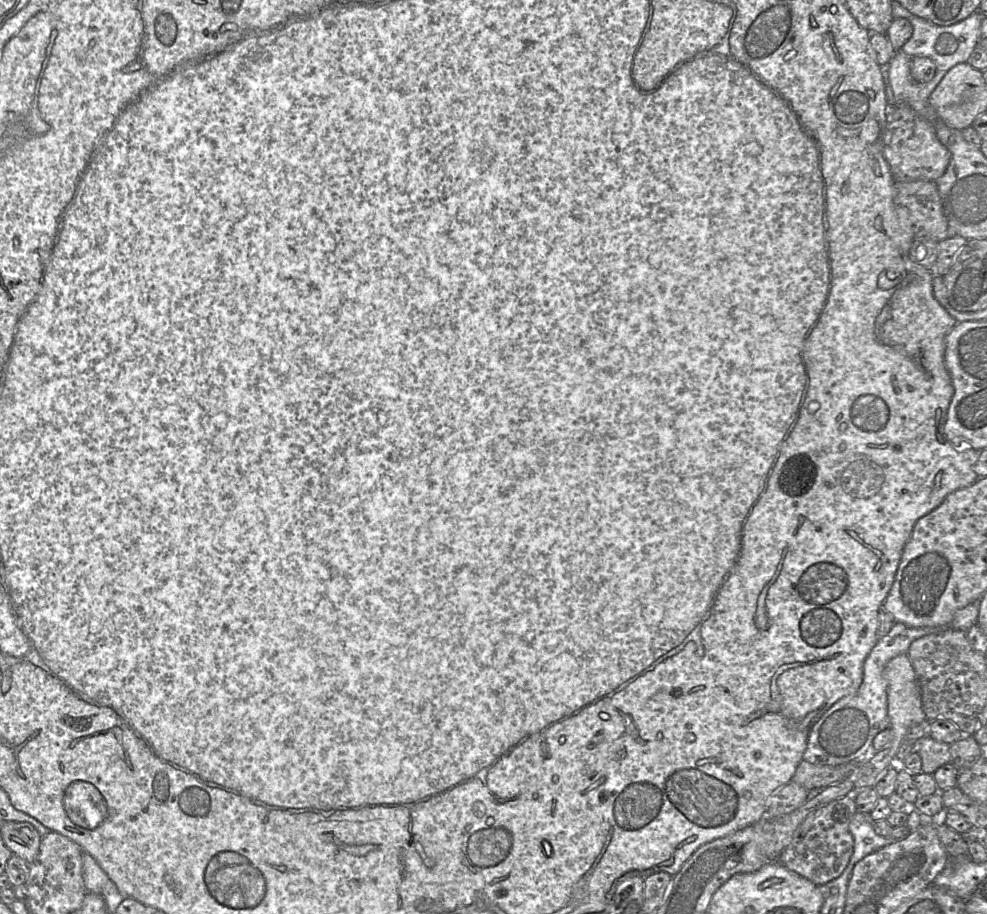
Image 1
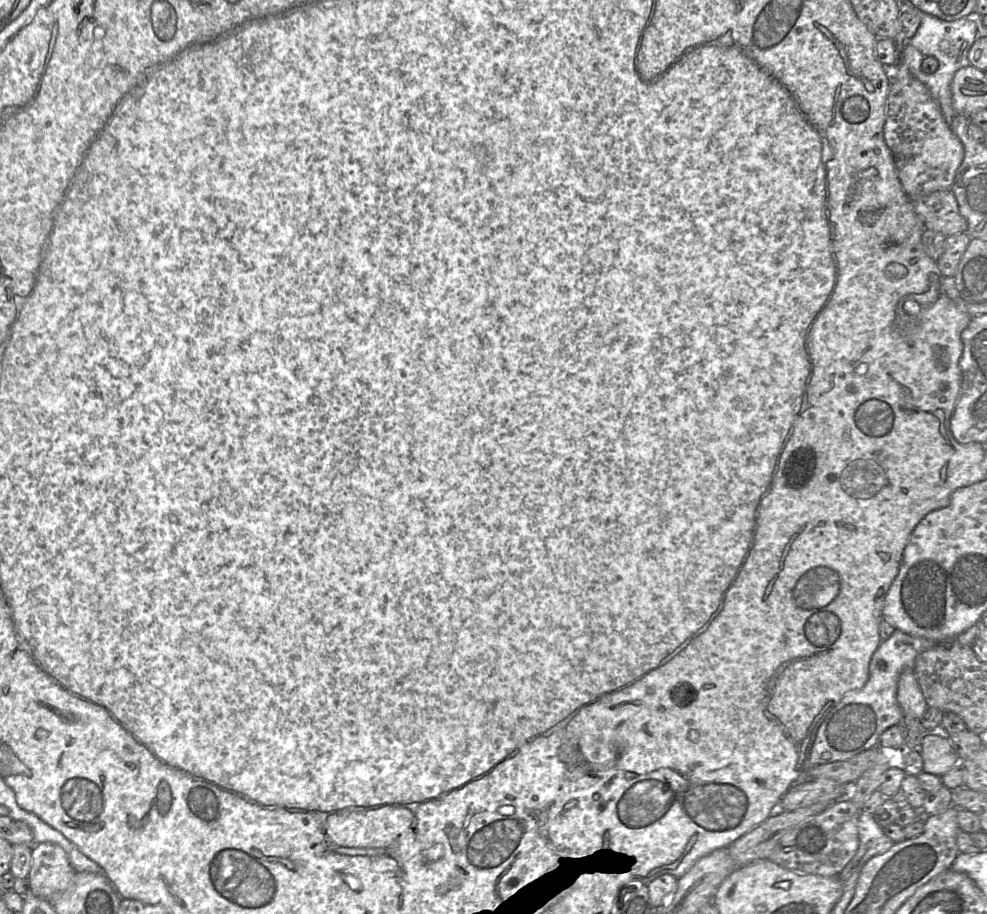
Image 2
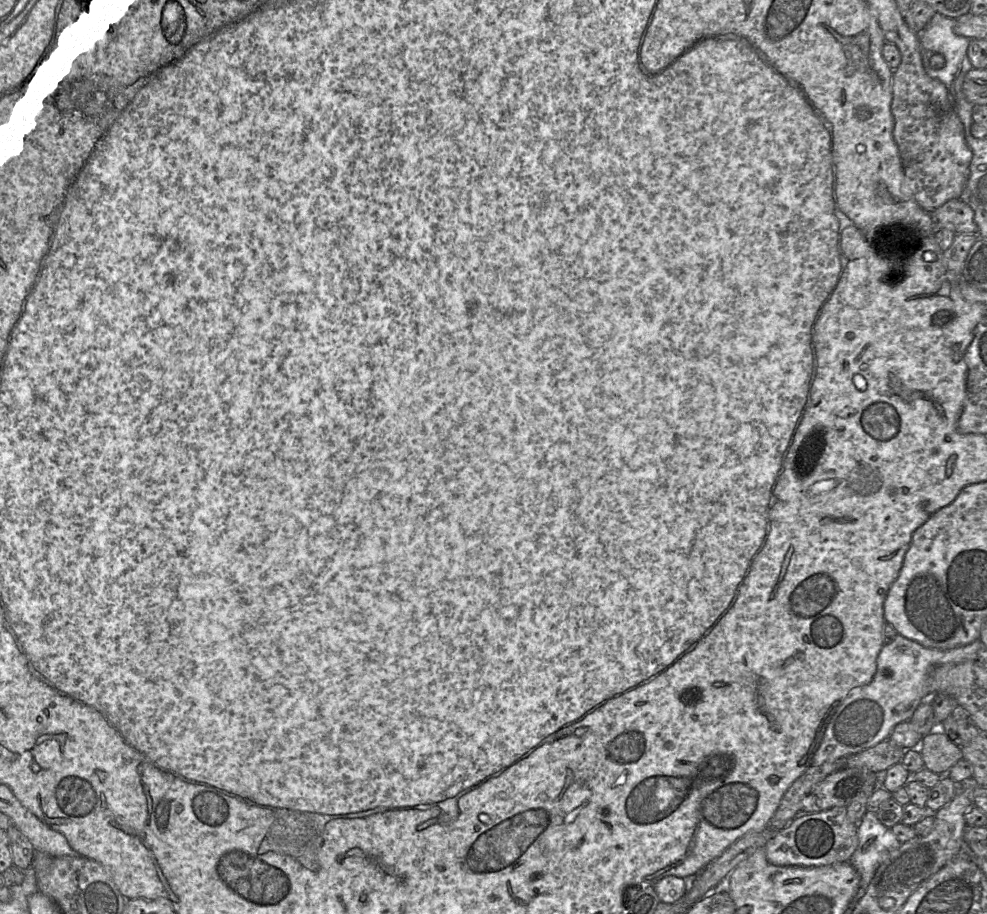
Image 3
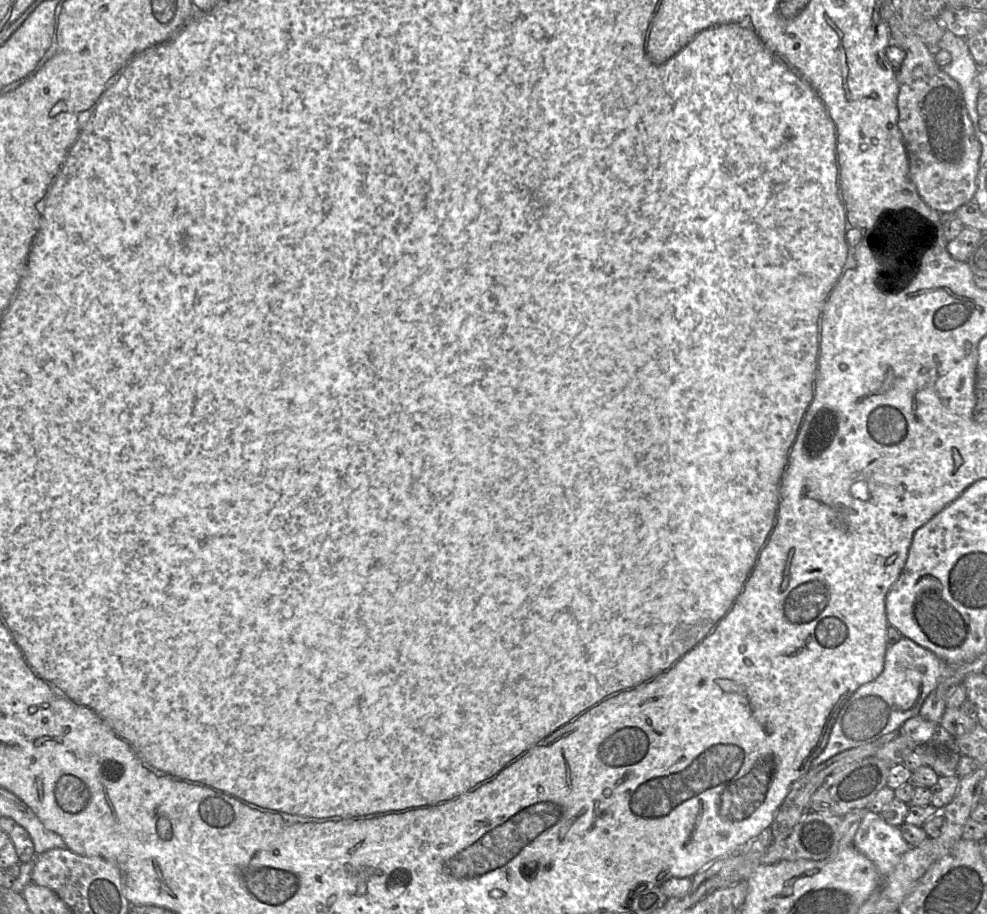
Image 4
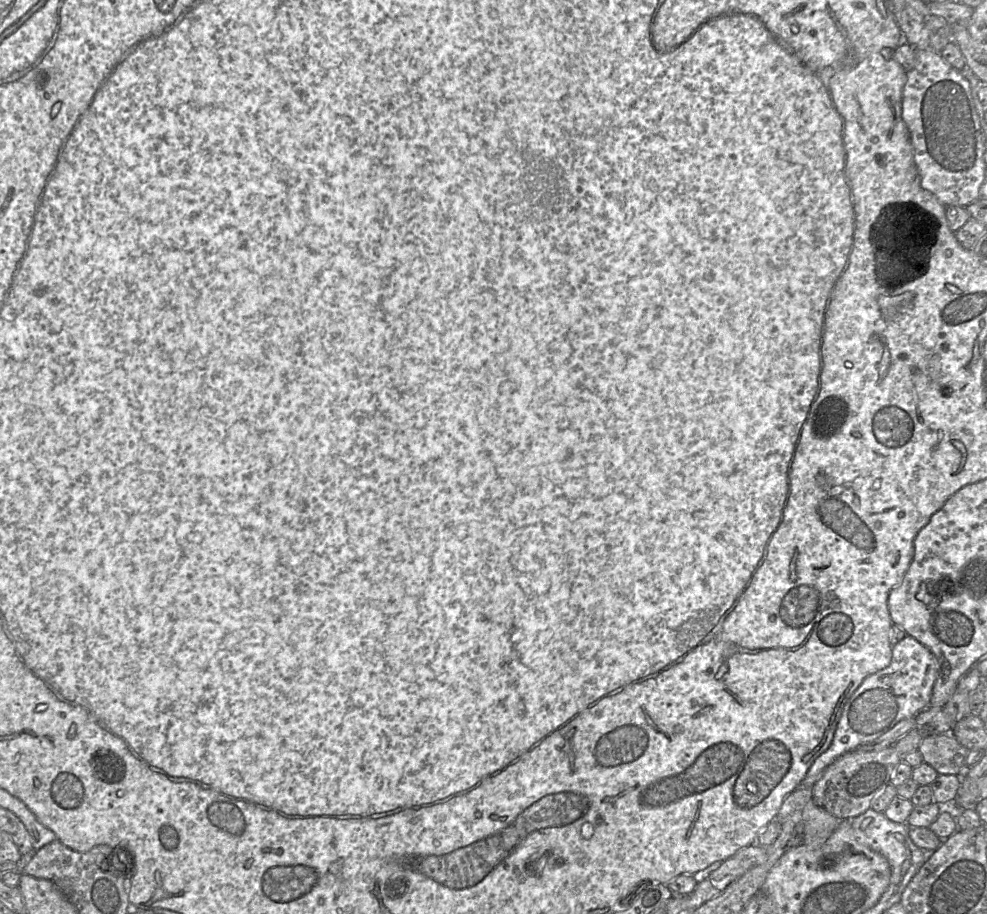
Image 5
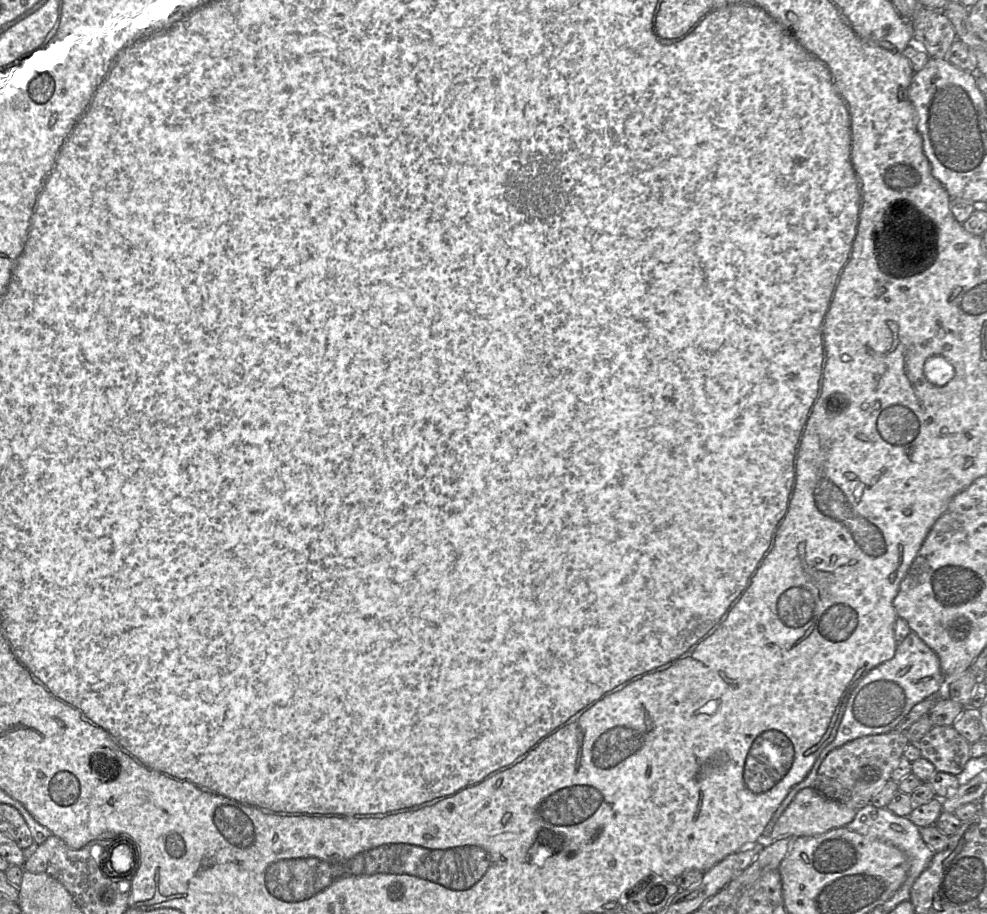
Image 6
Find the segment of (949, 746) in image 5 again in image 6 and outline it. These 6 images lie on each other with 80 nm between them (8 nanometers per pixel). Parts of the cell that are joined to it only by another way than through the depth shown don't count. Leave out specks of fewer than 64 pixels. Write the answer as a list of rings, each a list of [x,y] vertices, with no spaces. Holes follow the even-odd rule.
[[[933,726],[918,743],[921,756],[931,762],[936,771],[956,776],[966,775],[966,764],[971,758],[971,744],[952,726]]]

